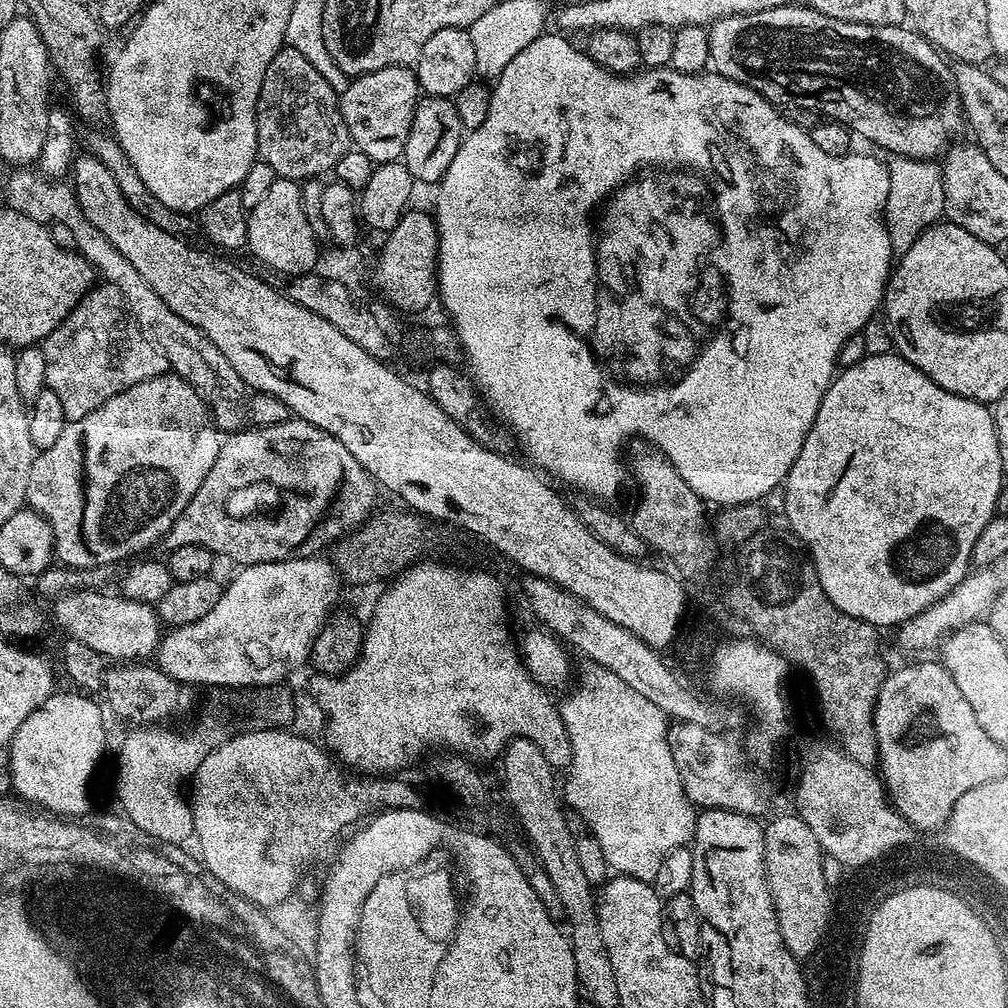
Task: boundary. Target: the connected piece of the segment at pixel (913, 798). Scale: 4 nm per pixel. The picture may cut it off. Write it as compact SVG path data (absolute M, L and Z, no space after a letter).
M939 662L933 664L908 664L896 673L885 675L884 685L878 694L874 726L878 738L878 772L888 784L892 784L892 792L896 800L900 800L900 809L908 812L909 818L916 824L936 824L944 812L948 812L948 804L960 797L964 788L972 788L972 784L980 784L980 780L992 780L992 776L1005 773L1004 752L980 732L980 724L976 724L976 716L968 712L968 704L964 704L962 690L954 678Z

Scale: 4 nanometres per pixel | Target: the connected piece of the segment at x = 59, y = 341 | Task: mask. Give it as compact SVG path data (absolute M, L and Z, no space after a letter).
M107 282L89 288L74 306L72 313L44 339L42 347L46 358L46 387L58 394L69 422L86 418L90 410L98 410L102 402L110 402L110 398L122 394L122 390L138 386L138 382L146 382L155 376L163 376L169 371L167 358L155 344L145 338L136 321L129 316L124 306L124 295Z

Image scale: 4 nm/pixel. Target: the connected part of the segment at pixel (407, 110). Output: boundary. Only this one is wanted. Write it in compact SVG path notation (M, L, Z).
M403 64L355 77L338 96L351 143L369 156L373 165L399 161L404 155L406 138L410 138L410 122L414 122L414 110L421 95L415 71Z

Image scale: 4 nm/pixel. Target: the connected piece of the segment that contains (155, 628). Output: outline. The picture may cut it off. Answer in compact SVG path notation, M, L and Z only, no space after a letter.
M81 589L55 597L52 616L65 637L78 639L112 662L140 662L151 657L160 645L162 625L151 604L128 600L122 595L107 596L104 590Z

